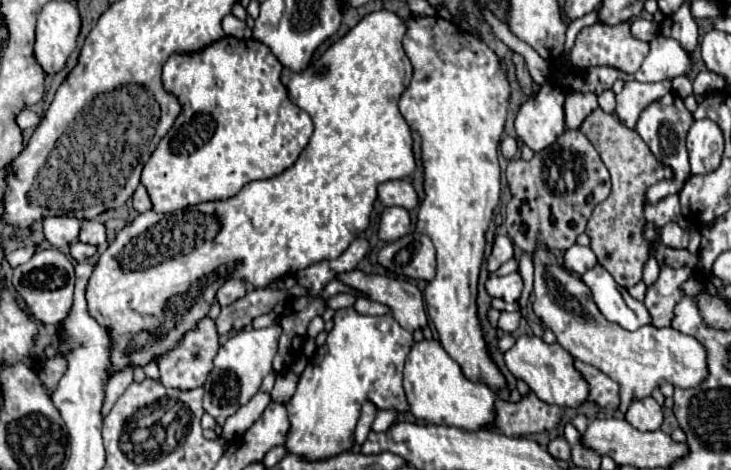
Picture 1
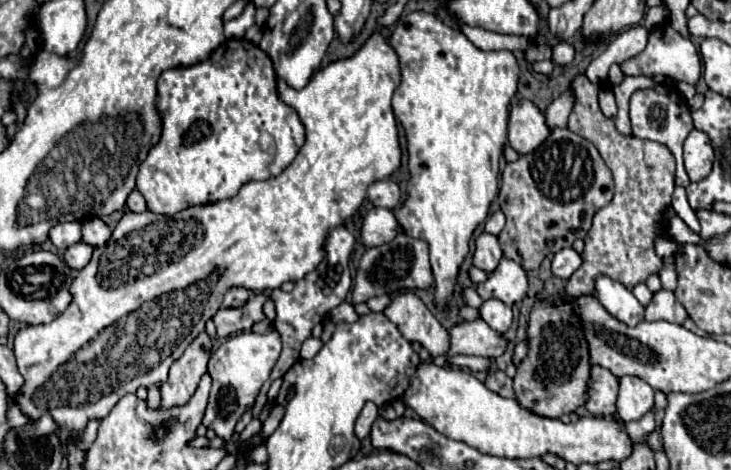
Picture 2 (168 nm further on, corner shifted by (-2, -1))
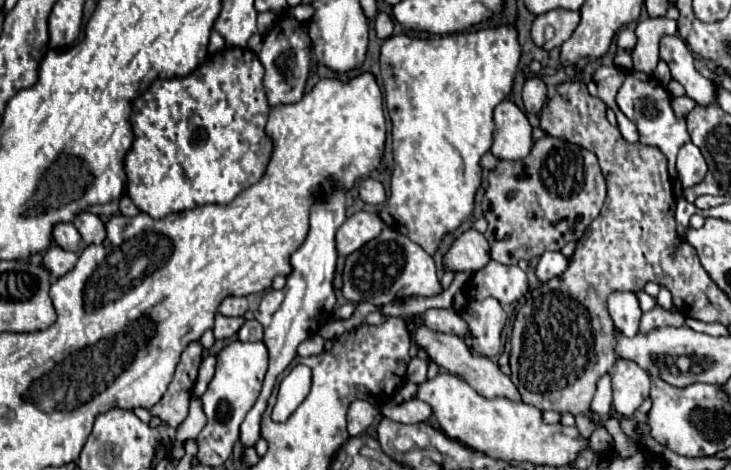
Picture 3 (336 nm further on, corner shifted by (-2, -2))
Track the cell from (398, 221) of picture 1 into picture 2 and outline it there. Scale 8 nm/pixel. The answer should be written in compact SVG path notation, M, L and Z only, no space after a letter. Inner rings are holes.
M375 207L361 221L361 243L365 247L375 247L391 241L399 233L399 223L389 209Z

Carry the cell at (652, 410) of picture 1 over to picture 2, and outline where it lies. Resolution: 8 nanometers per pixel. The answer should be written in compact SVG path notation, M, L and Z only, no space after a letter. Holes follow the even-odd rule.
M625 375L619 379L617 415L627 421L641 419L653 407L653 389L639 377Z

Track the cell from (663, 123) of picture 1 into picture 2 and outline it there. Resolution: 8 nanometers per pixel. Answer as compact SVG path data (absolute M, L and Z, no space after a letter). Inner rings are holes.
M659 83L651 89L639 89L631 95L629 117L631 117L631 125L635 129L633 131L635 137L651 139L651 141L657 141L657 143L669 147L669 151L675 155L675 161L677 161L675 183L681 185L681 187L687 187L689 177L683 169L683 141L693 131L693 121L691 121L691 111L687 107L687 101L673 87L669 87L665 83Z

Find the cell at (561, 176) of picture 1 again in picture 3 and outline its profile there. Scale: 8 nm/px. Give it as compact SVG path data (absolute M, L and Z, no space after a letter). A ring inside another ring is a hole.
M551 136L539 138L527 158L517 160L517 162L513 162L513 160L501 160L499 166L489 172L489 188L487 188L487 192L485 192L485 196L481 200L481 208L483 208L483 214L485 214L487 222L489 222L487 232L485 232L485 238L489 240L489 246L491 246L491 258L495 262L499 262L499 264L519 264L521 260L529 262L529 260L541 256L547 250L561 250L567 242L579 240L585 234L587 226L591 226L591 222L599 216L599 212L601 212L601 208L605 204L605 198L607 198L607 182L605 182L603 172L599 170L599 160L595 158L593 152L589 152L589 150L585 150L581 146L575 146L575 144L567 142L565 138L551 138Z

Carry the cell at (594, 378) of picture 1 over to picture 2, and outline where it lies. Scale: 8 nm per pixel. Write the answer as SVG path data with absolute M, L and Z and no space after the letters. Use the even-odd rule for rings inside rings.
M599 365L591 367L591 389L587 409L595 417L613 417L615 415L615 401L617 401L619 379Z

